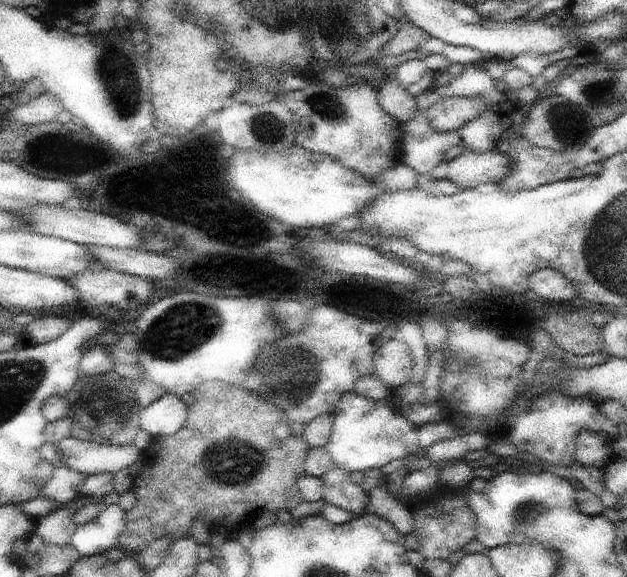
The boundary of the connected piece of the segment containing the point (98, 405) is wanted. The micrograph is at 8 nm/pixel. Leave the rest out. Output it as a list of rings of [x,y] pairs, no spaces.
[[[116,370],[100,376],[81,376],[74,388],[65,396],[68,417],[72,419],[71,437],[101,445],[132,446],[140,429],[140,413],[136,401],[137,387],[129,379],[118,375]]]

